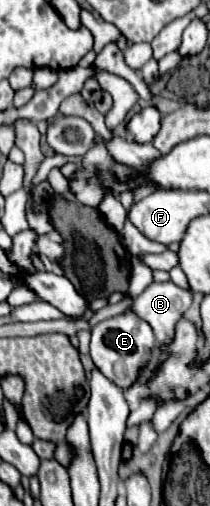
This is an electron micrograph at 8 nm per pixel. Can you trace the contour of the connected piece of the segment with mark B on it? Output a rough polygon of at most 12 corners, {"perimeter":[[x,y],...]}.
{"perimeter":[[171,280],[149,284],[131,310],[155,332],[159,349],[193,292]]}

